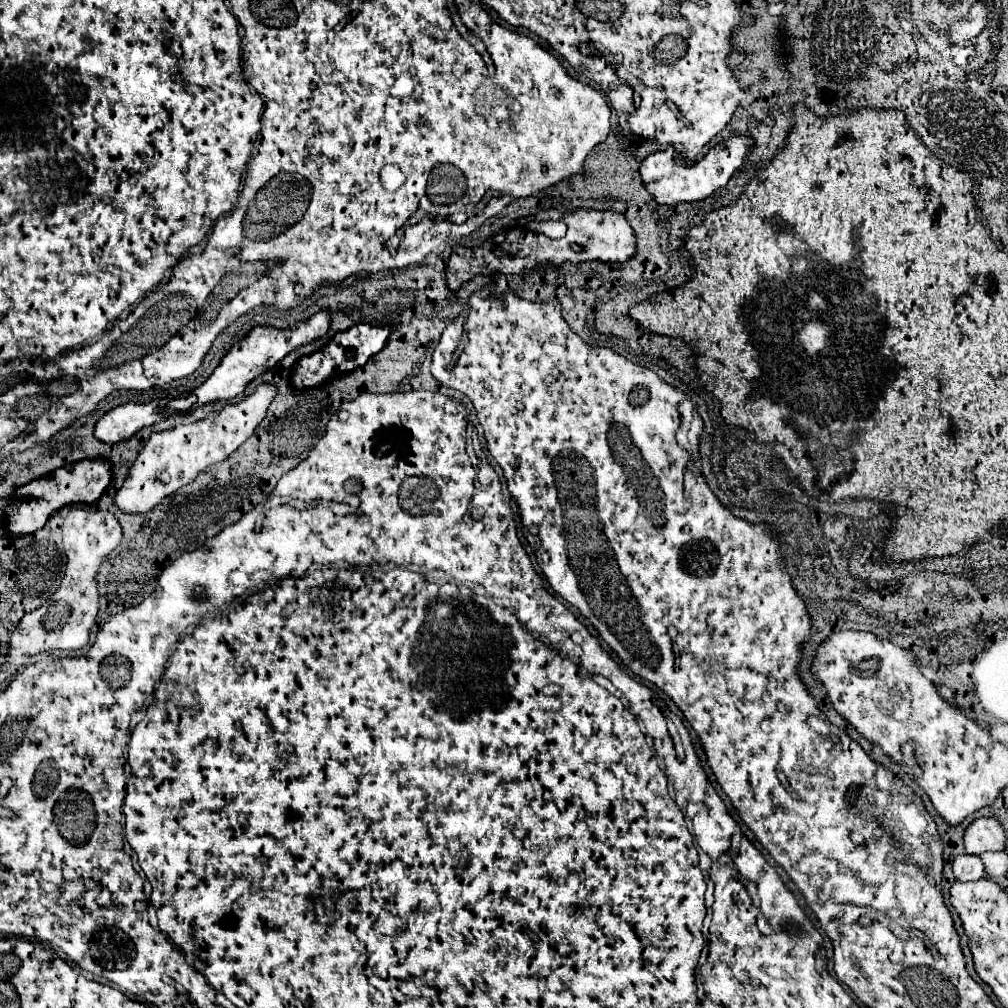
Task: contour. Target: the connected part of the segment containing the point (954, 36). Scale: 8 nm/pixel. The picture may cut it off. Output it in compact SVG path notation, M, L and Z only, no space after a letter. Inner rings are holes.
M978 1L976 5L972 5L968 17L964 21L958 21L952 29L950 29L950 41L952 43L962 43L962 39L974 39L976 35L980 35L980 31L986 27L986 19L988 19L990 11L986 7L986 3Z

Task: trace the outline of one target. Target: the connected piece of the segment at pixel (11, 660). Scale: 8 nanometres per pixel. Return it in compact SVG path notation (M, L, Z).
M74 507L64 519L64 549L66 549L66 575L52 595L48 605L42 605L22 617L16 631L10 637L10 653L2 669L20 669L34 655L46 653L50 649L74 651L88 645L90 627L96 623L96 615L100 609L100 593L98 593L98 567L108 559L108 555L122 543L124 533L122 525L106 509L86 509Z

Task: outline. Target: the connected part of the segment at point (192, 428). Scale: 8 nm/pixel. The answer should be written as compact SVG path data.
M260 383L256 391L236 405L226 405L220 411L206 415L188 425L178 425L160 433L152 433L144 449L136 457L124 485L116 491L114 503L128 513L144 513L158 505L164 497L176 493L180 487L188 485L206 467L226 459L234 453L256 429L256 425L266 417L268 405L278 393L276 383Z

